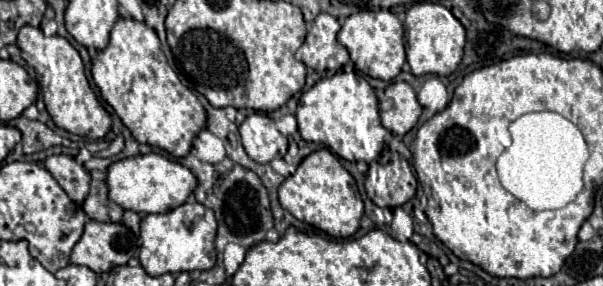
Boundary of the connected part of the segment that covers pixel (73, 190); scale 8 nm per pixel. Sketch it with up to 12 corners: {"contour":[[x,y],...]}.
{"contour":[[66,154],[48,156],[46,170],[76,204],[86,200],[90,172]]}

